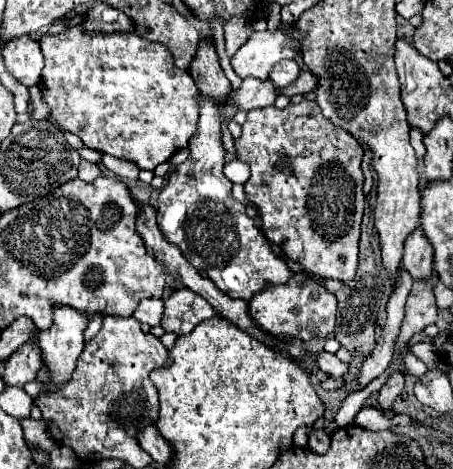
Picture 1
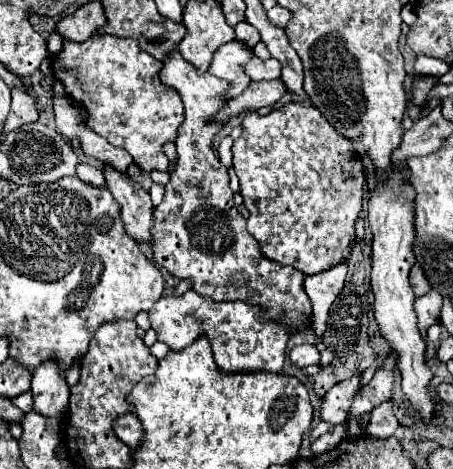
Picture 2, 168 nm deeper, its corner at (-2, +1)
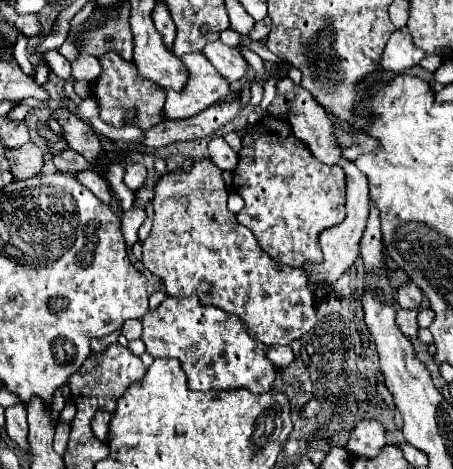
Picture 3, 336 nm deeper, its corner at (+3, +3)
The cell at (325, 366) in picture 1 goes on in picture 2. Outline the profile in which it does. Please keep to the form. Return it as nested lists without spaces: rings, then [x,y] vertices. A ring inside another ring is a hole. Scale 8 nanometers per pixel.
[[[302,344],[302,346],[294,346],[290,350],[290,360],[294,366],[298,368],[306,368],[306,366],[320,366],[320,352],[316,346],[312,344]]]

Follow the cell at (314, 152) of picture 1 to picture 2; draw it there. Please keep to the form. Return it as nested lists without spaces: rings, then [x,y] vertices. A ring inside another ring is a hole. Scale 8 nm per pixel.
[[[290,102],[266,116],[250,112],[242,120],[242,136],[232,146],[234,170],[240,178],[240,194],[250,212],[248,230],[258,238],[266,258],[290,264],[304,274],[318,274],[348,262],[356,240],[356,218],[362,208],[364,164],[354,142],[342,138],[322,112],[306,102]]]

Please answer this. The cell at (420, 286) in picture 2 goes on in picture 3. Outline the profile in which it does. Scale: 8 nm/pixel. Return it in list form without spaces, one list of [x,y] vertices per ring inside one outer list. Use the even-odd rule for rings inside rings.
[[[407,282],[405,286],[401,286],[397,292],[395,292],[395,300],[401,308],[419,308],[421,300],[423,300],[423,292],[413,284],[413,282]]]

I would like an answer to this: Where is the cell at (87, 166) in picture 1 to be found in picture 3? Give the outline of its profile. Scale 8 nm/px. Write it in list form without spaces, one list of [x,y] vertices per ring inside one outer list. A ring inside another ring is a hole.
[[[85,170],[85,172],[79,172],[77,174],[77,180],[89,188],[103,204],[109,206],[109,188],[105,188],[105,180],[95,172],[95,170]]]

